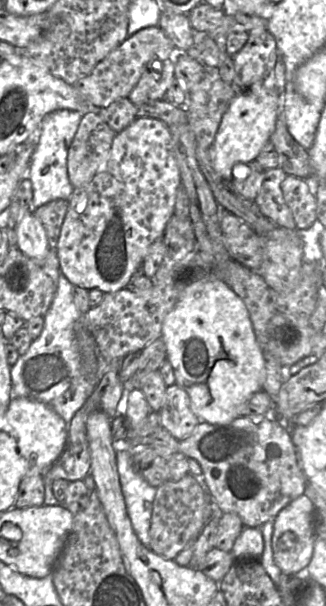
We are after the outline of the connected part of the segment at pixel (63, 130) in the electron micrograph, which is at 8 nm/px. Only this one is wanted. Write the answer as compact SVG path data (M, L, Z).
M61 109L48 113L41 123L40 138L30 161L27 177L30 179L33 191L35 209L53 200L69 200L74 187L67 171L68 148L77 132L82 119L79 111Z

